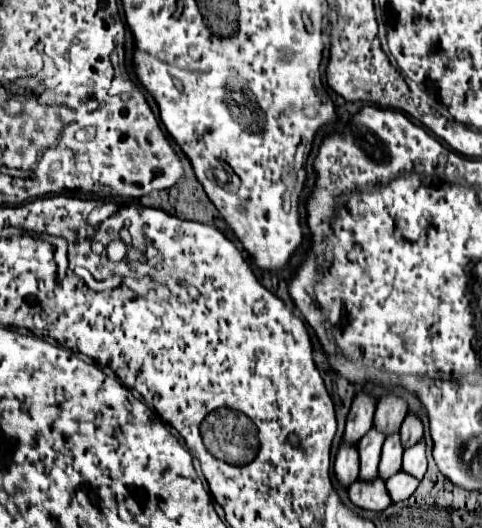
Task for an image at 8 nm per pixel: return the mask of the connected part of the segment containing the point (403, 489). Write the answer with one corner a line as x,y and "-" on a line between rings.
399,471
397,475
393,475
393,477
385,483
385,487
387,487
389,497
391,497
393,503
407,501
407,499
415,493
417,485
419,485
419,481
417,481
415,477
411,477
411,475
407,475
405,471

